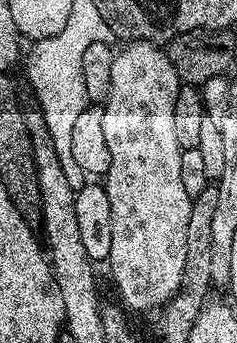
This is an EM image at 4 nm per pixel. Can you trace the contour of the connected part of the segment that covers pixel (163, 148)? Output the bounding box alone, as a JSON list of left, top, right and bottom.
[102,40,193,313]

